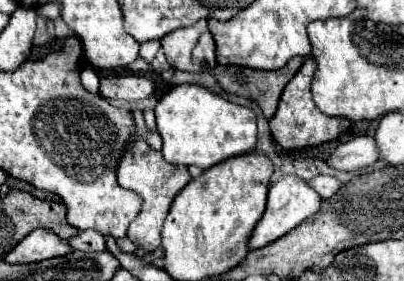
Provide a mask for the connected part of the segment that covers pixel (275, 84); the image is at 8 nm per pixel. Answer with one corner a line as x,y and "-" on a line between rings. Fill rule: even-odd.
293,57
285,67
277,71
257,71
237,65
217,65
213,75
225,93
241,95
257,101
265,119
271,119
277,111
277,103
283,87
303,65
303,57

